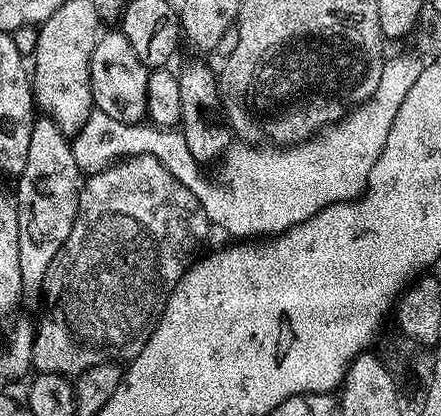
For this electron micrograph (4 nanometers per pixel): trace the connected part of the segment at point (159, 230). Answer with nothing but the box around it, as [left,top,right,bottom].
[31,155,209,377]

